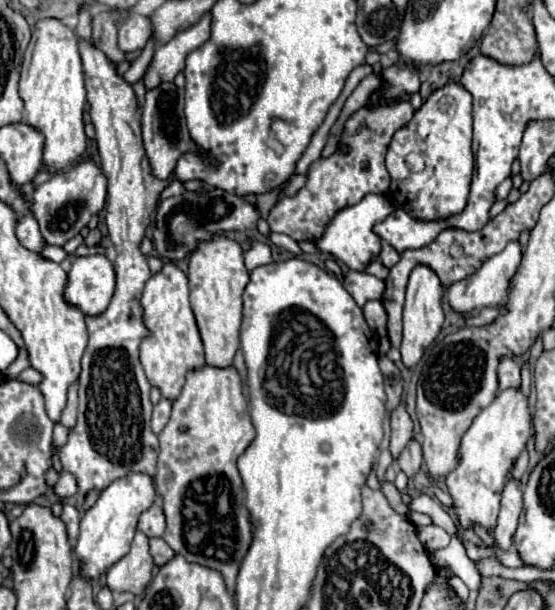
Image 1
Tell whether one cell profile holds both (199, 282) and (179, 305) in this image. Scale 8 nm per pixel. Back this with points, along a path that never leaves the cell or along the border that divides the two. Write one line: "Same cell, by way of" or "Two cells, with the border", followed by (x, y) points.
Two cells, with the border (185, 270), (190, 285), (189, 299), (192, 312), (197, 322), (205, 352), (205, 365)

